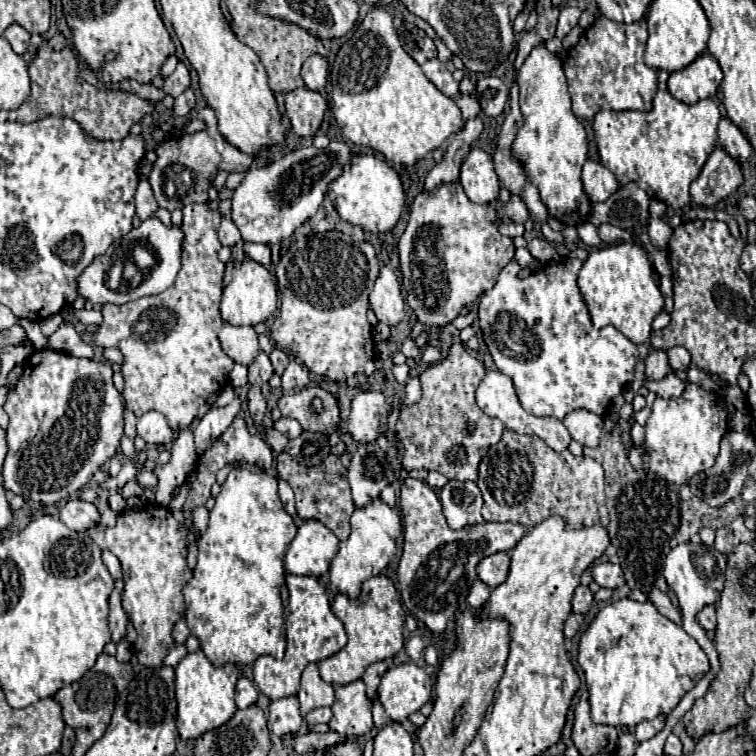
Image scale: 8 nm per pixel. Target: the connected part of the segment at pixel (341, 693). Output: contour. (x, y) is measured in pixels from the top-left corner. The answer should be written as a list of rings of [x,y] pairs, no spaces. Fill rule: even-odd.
[[[362,680],[336,686],[330,730],[344,734],[346,738],[356,738],[374,728],[370,714],[370,700]]]

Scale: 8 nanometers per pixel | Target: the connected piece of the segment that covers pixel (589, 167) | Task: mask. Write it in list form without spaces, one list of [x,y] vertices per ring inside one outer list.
[[[586,160],[582,168],[582,184],[592,202],[604,202],[610,194],[618,190],[614,174],[594,160]]]

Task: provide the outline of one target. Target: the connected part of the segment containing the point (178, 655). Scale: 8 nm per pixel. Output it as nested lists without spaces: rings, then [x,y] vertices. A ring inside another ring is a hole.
[[[174,646],[174,648],[166,654],[166,658],[164,658],[164,662],[162,662],[162,664],[164,664],[164,666],[172,666],[172,668],[174,668],[174,666],[176,666],[176,664],[186,656],[186,654],[188,654],[186,646]]]

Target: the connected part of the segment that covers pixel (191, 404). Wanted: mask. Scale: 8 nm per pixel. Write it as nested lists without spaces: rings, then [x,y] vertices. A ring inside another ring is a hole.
[[[188,204],[182,208],[184,220],[180,230],[184,232],[182,240],[182,268],[176,276],[176,282],[156,296],[144,296],[134,302],[114,306],[104,304],[102,314],[104,320],[96,332],[92,332],[92,342],[100,348],[118,348],[124,356],[120,372],[124,376],[124,404],[130,408],[138,418],[144,412],[156,410],[166,416],[170,428],[174,432],[186,430],[192,426],[194,418],[198,416],[198,408],[215,392],[222,389],[228,382],[228,375],[234,362],[224,354],[218,342],[218,330],[222,324],[220,316],[220,294],[222,294],[222,278],[224,278],[224,264],[218,260],[220,240],[218,240],[218,226],[222,222],[220,210],[208,208],[208,204]]]

